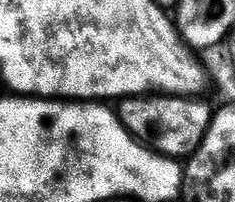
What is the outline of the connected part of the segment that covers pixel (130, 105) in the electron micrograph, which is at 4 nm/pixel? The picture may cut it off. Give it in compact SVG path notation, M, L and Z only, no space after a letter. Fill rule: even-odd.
M150 92L124 99L120 103L119 117L138 142L148 144L167 158L188 160L203 144L213 123L214 107L209 107L205 100L201 96L182 97Z

